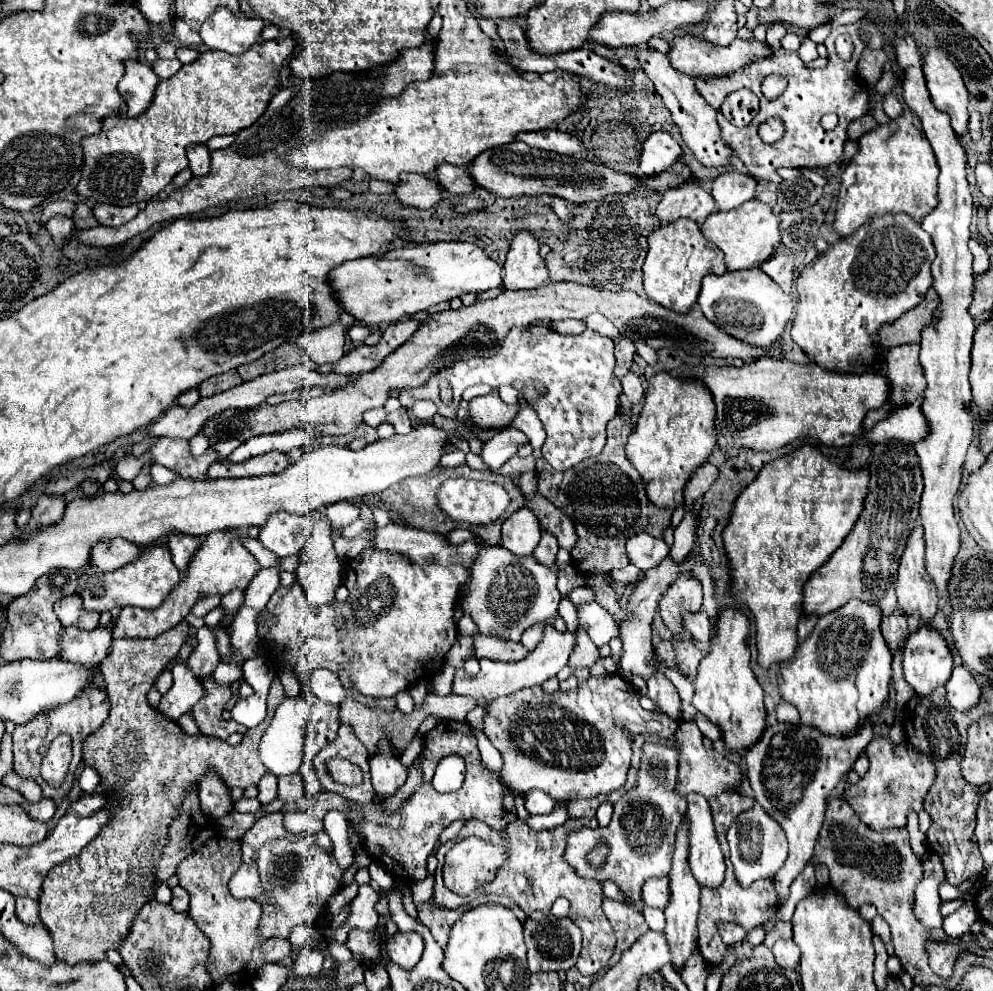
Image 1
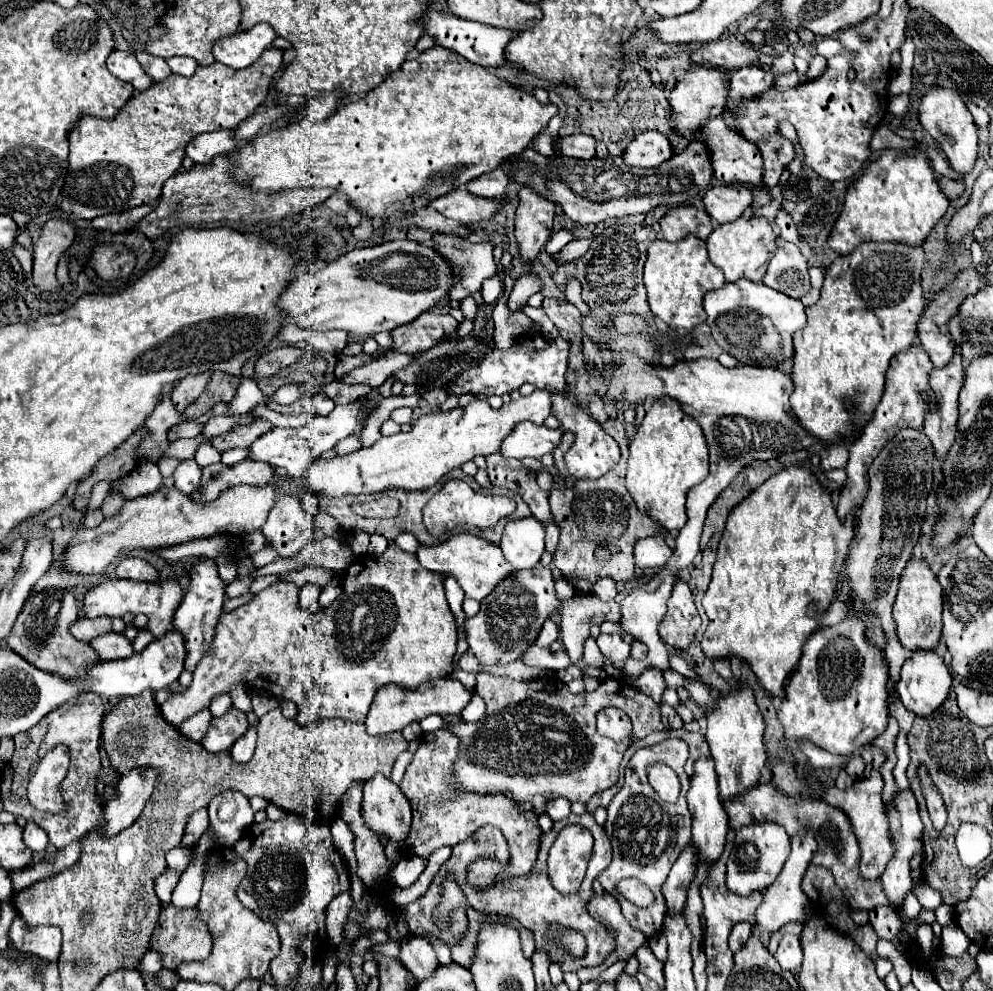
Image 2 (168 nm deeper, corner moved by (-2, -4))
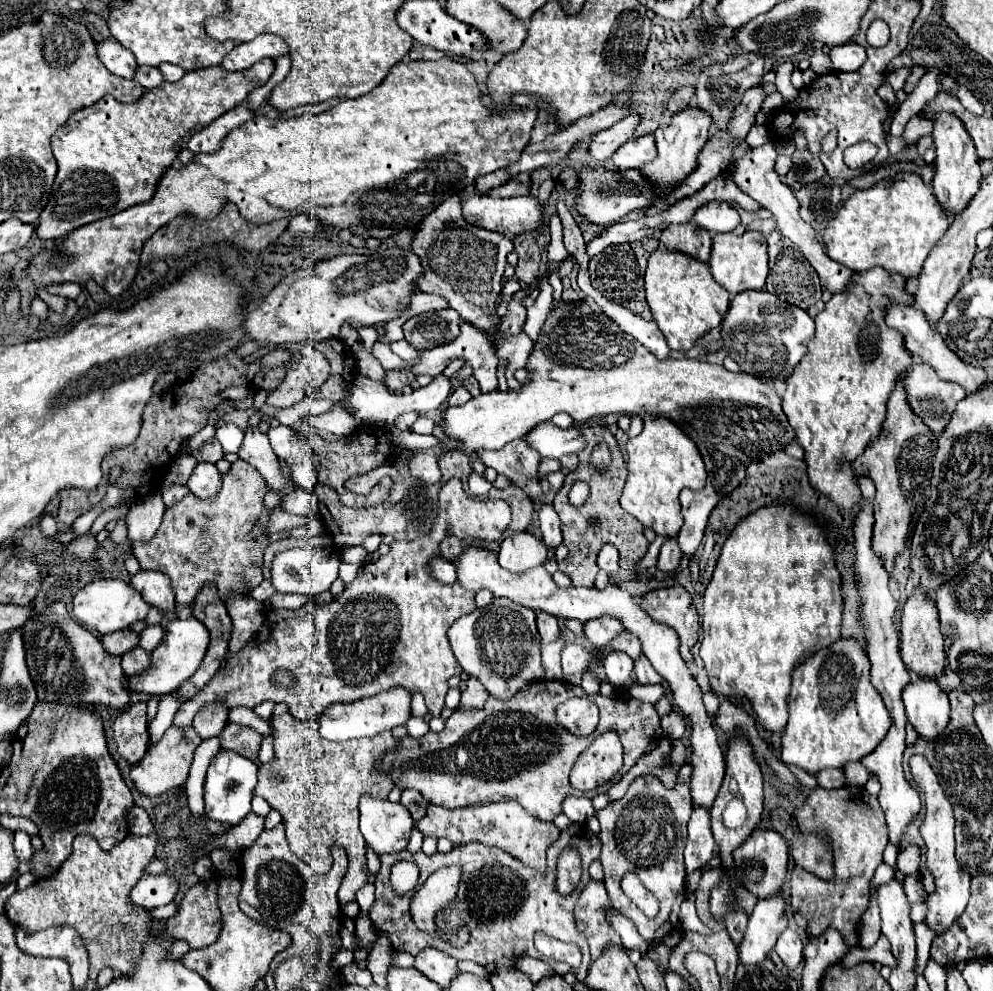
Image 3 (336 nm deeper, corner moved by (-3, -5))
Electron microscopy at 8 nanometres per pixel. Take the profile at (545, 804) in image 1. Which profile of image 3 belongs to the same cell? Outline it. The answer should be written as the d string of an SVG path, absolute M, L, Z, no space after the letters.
M566 798L562 812L572 820L572 822L586 822L588 818L592 818L596 812L592 808L590 798Z

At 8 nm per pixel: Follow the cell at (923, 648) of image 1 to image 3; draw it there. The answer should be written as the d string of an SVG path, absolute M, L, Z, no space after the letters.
M920 678L906 684L902 702L906 706L908 722L922 738L930 740L944 732L950 720L950 706L946 692L934 678Z

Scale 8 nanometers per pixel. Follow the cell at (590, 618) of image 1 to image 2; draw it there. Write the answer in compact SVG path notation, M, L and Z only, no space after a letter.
M601 633L597 637L597 645L601 655L609 661L609 663L623 663L629 657L629 645L621 639L621 635L613 633L613 635L605 635Z

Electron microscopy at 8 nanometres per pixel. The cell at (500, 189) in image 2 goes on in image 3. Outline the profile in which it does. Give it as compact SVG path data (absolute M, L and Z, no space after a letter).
M516 174L514 178L510 178L510 182L498 186L496 190L490 190L488 196L498 196L498 198L512 198L512 196L520 196L520 194L528 194L528 186L530 186L530 174Z

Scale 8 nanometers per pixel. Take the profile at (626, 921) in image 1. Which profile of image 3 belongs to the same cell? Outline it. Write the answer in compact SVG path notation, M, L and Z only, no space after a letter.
M590 880L590 884L580 894L580 900L576 902L574 916L578 928L588 938L592 960L598 960L608 946L622 946L618 932L608 922L610 912L614 912L614 908L610 906L604 884Z

